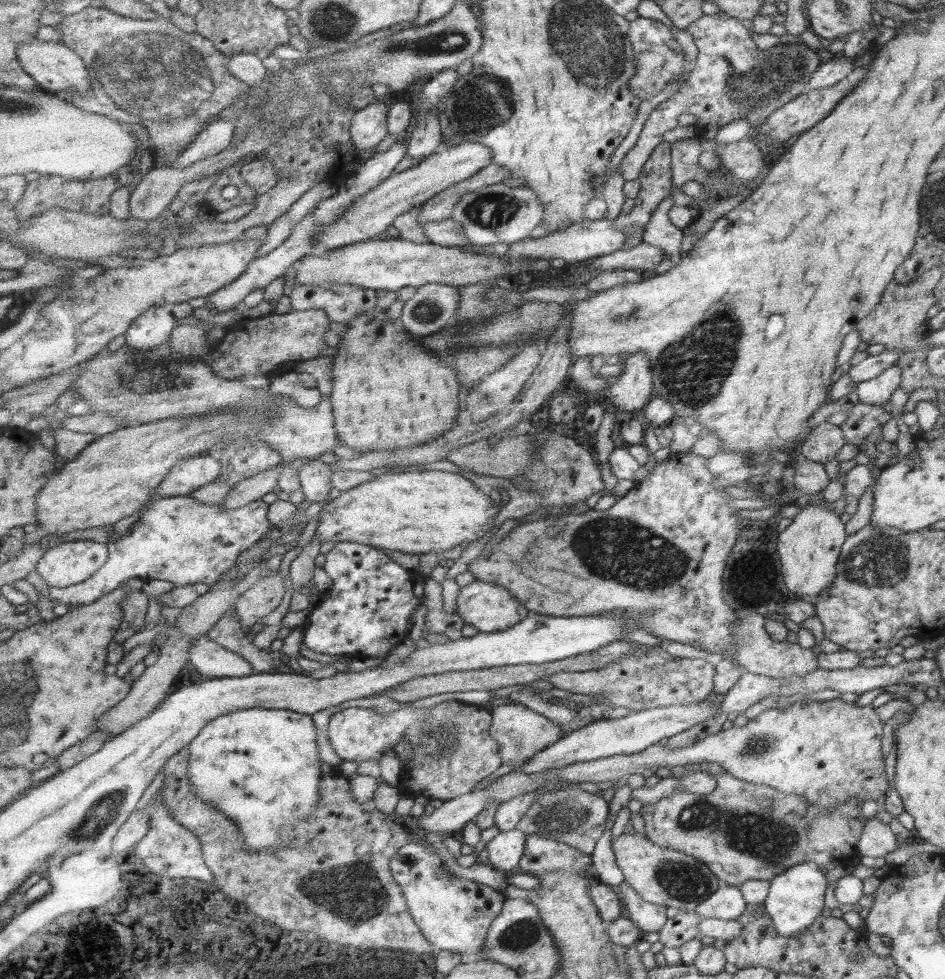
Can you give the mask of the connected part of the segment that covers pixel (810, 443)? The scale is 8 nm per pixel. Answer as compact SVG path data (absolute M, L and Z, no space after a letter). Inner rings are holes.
M821 422L813 430L804 436L799 446L799 451L804 460L816 463L829 462L833 460L837 450L843 446L843 434L840 426Z

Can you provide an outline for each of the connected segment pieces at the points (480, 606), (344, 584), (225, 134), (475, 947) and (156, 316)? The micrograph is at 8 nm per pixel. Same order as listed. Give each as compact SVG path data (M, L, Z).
M480 579L475 580L469 586L460 587L456 605L455 612L461 613L467 624L471 624L479 632L489 634L500 631L506 632L530 617L528 608L523 606L506 587L497 586L493 582L483 582Z
M343 541L326 554L325 571L333 579L329 591L321 594L321 604L313 609L305 621L305 644L311 651L327 655L351 656L358 659L382 659L408 638L413 614L426 604L427 578L393 562L381 550L367 543Z
M221 119L211 122L198 138L182 153L181 158L174 162L175 169L185 169L195 162L215 157L224 152L234 143L235 125L234 121Z
M411 842L391 859L391 874L402 886L411 915L423 934L438 949L481 957L491 924L504 910L505 897L487 884L456 878L443 867L439 854L431 854L423 844Z
M165 306L151 308L134 319L126 332L125 345L131 346L131 350L135 350L137 354L149 352L155 346L170 342L175 326L177 327L176 318Z

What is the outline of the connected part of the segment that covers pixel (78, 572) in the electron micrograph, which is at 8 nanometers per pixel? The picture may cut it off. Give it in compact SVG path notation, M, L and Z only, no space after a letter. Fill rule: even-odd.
M91 540L56 542L39 560L36 572L49 586L66 587L89 580L107 564L110 547Z

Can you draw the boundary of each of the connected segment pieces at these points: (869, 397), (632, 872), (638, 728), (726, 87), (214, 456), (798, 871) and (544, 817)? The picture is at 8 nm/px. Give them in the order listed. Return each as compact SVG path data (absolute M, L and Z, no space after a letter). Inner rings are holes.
M893 364L876 377L858 382L854 391L857 394L858 402L885 406L889 410L889 398L891 398L893 390L898 387L899 381L899 368Z
M625 832L612 842L611 848L624 880L629 881L648 902L694 911L722 885L704 862L681 850L659 846L651 842L646 834Z
M715 700L702 702L694 706L669 706L643 711L634 711L620 719L595 720L580 729L571 731L559 742L547 746L538 756L528 761L528 764L519 769L525 773L539 773L547 769L562 768L575 762L585 762L617 756L618 754L633 754L643 752L655 743L662 742L672 736L681 734L685 730L702 723L709 717L717 716L714 709Z
M719 13L703 15L691 26L688 26L686 30L691 32L691 36L693 36L698 46L697 62L695 62L693 71L689 74L686 82L680 86L679 91L666 101L659 103L649 114L640 133L639 140L627 152L621 166L619 166L626 182L640 179L643 170L645 170L645 164L651 158L651 154L663 142L663 134L677 126L677 120L679 120L681 114L689 113L695 115L696 122L702 122L703 128L707 124L713 124L715 128L719 128L719 126L725 126L725 124L729 124L729 122L733 122L737 118L747 118L747 124L751 127L757 127L766 120L773 110L777 110L780 106L785 105L786 102L802 94L805 91L803 86L807 84L807 78L824 61L824 56L820 51L809 48L808 44L805 43L783 42L777 43L766 50L757 49L747 33L748 29L738 19L728 15L720 16Z
M217 452L177 462L171 474L158 486L156 497L185 496L215 482L223 472Z
M801 862L789 866L781 874L775 875L768 881L769 890L765 896L764 904L761 906L765 914L769 916L773 923L773 928L781 936L797 936L807 930L811 924L821 914L824 907L823 894L827 890L825 875L813 862Z
M569 786L540 794L521 818L517 828L527 834L558 840L570 844L587 854L593 854L595 844L605 832L609 820L610 802L599 795L587 792L579 786Z

